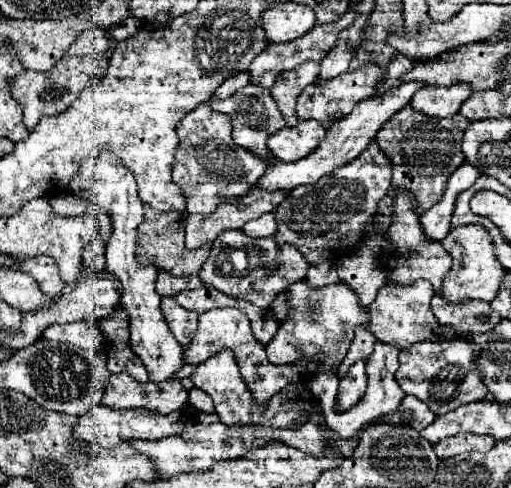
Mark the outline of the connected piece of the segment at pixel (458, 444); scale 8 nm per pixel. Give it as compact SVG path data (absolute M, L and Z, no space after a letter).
M458 433L434 445L434 451L440 459L454 457L466 451L488 451L494 447L494 437L488 435L474 435L474 433Z

